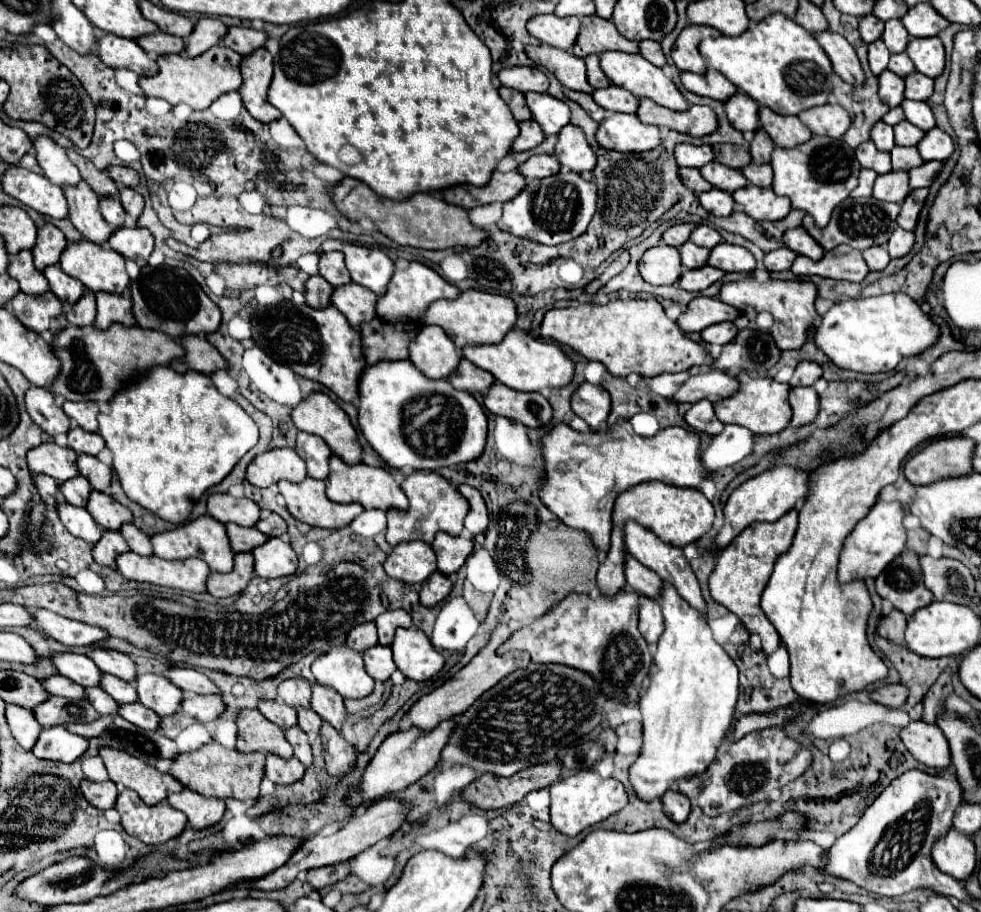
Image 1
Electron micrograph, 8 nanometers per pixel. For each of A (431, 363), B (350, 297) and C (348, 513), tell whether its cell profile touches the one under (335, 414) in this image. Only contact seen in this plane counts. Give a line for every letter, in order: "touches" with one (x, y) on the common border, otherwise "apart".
A: apart
B: apart
C: apart

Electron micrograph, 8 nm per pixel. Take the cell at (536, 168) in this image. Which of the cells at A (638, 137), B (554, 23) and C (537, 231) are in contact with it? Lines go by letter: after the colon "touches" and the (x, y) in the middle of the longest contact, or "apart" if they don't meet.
A: apart
B: apart
C: touches (545, 176)

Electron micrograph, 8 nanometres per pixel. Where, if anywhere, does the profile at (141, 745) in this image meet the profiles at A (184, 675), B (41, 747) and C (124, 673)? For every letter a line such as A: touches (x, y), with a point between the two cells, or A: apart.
A: apart
B: touches (74, 733)
C: apart

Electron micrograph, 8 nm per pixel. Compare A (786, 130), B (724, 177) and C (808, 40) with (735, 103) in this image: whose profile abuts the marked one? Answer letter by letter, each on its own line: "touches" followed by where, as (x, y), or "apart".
A: touches (759, 118)
B: apart
C: touches (751, 97)

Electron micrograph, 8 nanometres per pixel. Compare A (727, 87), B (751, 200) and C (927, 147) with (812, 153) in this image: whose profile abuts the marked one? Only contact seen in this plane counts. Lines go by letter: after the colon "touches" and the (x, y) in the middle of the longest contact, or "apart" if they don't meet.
A: apart
B: touches (783, 195)
C: apart

